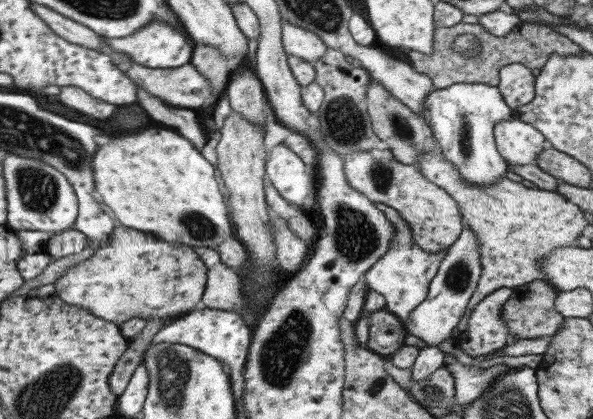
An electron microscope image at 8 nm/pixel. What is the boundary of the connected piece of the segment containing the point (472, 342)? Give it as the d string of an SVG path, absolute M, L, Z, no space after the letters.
M498 288L473 307L465 333L456 339L457 345L471 358L490 353L506 344L508 332L504 320L500 317L500 308L511 293L510 288Z

